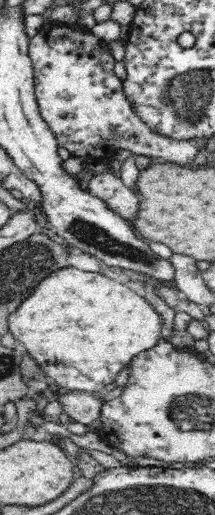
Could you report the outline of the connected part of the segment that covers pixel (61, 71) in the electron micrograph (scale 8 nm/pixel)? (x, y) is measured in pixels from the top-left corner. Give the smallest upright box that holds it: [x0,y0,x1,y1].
[28,20,199,168]

